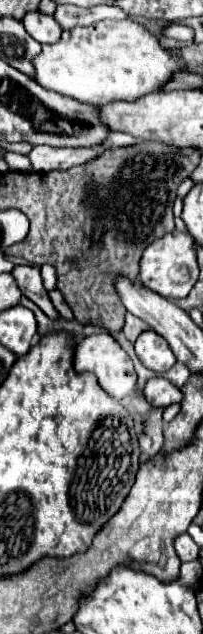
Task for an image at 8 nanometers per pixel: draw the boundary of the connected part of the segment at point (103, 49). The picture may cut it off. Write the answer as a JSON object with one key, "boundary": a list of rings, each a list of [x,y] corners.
{"boundary":[[[131,18],[125,20],[103,20],[95,22],[89,28],[73,28],[61,34],[61,40],[55,44],[43,44],[43,50],[33,58],[35,80],[45,88],[63,96],[71,96],[87,104],[107,104],[113,100],[137,100],[149,92],[159,90],[163,82],[169,80],[173,72],[181,70],[181,60],[171,56],[169,50],[161,48],[159,40],[147,32],[141,24]]]}

